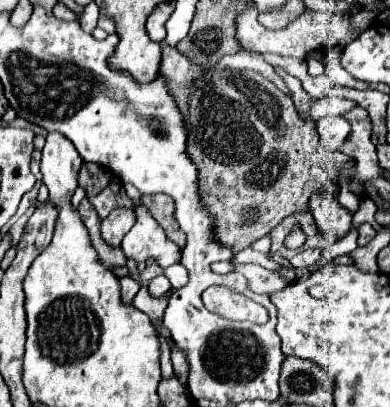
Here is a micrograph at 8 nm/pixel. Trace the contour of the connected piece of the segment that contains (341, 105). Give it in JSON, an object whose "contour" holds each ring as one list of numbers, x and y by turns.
{"contour":[[327,98,327,100,317,100,311,106,311,116,315,120,323,118,323,116,333,116,333,114,345,114,349,110,353,110,357,104,353,100,345,100,345,98]]}

